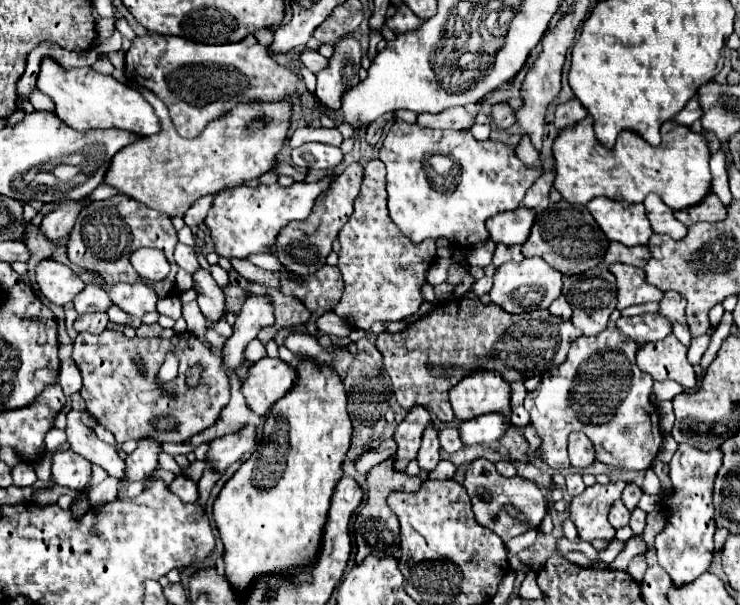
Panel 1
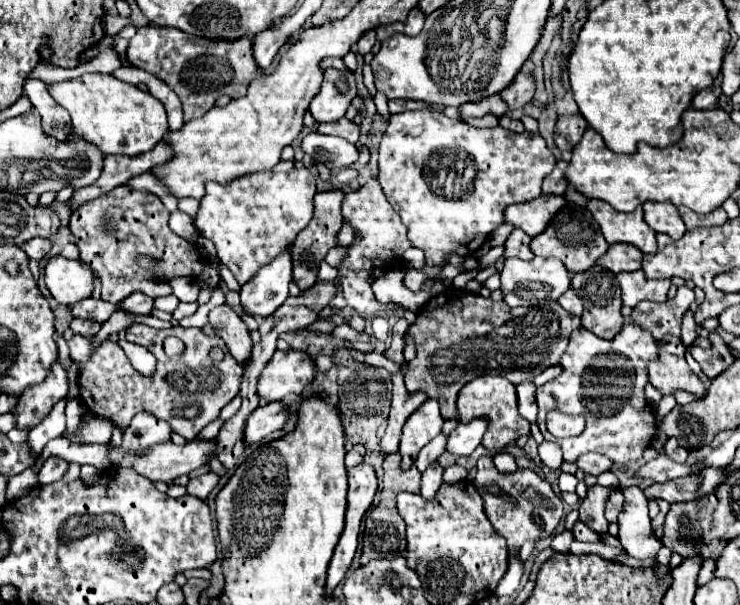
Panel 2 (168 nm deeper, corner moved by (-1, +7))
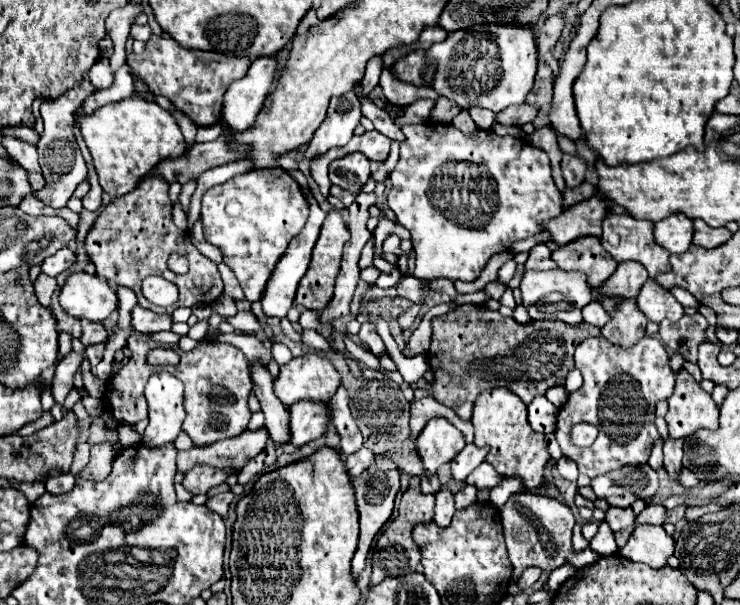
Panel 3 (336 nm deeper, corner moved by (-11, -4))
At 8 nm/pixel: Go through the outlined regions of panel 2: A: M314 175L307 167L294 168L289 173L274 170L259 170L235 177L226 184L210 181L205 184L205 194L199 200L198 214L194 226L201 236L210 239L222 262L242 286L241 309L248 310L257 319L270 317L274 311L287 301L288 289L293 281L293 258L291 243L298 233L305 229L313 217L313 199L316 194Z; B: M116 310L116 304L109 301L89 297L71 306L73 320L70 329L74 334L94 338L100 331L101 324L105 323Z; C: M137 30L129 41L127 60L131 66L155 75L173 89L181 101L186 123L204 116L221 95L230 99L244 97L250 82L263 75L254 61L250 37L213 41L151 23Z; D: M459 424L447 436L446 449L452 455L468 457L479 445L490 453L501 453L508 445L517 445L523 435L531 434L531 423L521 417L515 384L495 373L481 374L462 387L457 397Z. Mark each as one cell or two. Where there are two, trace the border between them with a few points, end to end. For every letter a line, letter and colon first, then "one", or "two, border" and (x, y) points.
A: two, border (290, 246), (288, 245), (279, 250), (241, 285)
B: two, border (73, 318), (89, 319), (100, 324)
C: one
D: two, border (459, 422), (467, 422), (483, 417), (486, 420), (486, 428), (481, 436), (481, 444)

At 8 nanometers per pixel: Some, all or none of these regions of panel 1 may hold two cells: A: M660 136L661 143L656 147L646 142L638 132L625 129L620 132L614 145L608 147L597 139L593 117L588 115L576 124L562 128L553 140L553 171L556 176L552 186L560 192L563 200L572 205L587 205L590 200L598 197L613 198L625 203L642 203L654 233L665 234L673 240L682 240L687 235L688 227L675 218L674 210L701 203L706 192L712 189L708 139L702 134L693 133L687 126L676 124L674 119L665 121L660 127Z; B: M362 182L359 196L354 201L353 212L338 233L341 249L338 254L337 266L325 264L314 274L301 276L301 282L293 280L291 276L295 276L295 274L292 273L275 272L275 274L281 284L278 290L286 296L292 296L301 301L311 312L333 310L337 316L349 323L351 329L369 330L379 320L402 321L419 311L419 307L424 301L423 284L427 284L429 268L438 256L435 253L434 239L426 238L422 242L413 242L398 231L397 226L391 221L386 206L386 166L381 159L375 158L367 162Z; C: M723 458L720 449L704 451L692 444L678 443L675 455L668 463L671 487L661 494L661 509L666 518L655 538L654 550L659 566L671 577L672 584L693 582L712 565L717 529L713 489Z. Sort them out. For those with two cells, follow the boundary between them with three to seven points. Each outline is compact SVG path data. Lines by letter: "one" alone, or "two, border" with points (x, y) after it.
A: two, border (642, 203), (651, 192), (654, 192), (673, 210)
B: two, border (337, 265), (344, 282), (344, 288), (341, 297), (333, 309)
C: one

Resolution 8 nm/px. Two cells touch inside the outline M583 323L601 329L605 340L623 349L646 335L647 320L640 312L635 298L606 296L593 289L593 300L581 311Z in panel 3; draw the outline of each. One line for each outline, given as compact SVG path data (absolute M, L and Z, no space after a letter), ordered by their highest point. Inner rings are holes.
M593 289L593 299L597 299L609 314L610 320L601 328L605 340L629 349L637 340L644 338L649 320L640 312L635 298L601 295Z
M597 299L591 300L588 304L584 305L583 311L581 311L583 323L591 324L601 329L610 320L609 314L606 310L598 303Z

